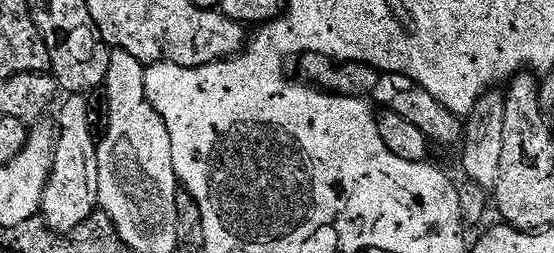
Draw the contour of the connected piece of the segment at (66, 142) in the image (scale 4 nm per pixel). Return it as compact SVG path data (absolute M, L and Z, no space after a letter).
M80 93L69 94L65 99L68 100L60 111L54 165L40 202L43 222L57 233L76 231L78 225L82 225L89 217L97 214L100 206L96 152L98 139L88 120L88 99Z

